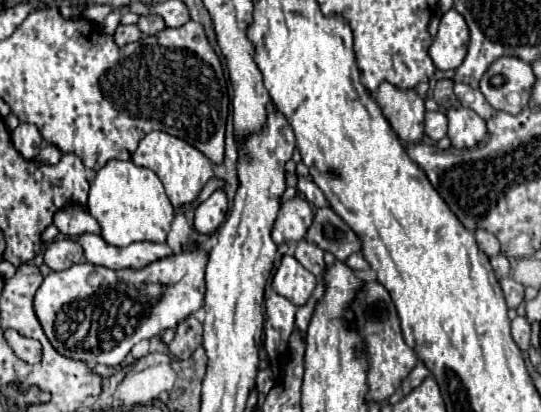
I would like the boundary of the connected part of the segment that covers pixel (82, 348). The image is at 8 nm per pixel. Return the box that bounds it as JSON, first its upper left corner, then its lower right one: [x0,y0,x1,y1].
[35,248,207,366]

